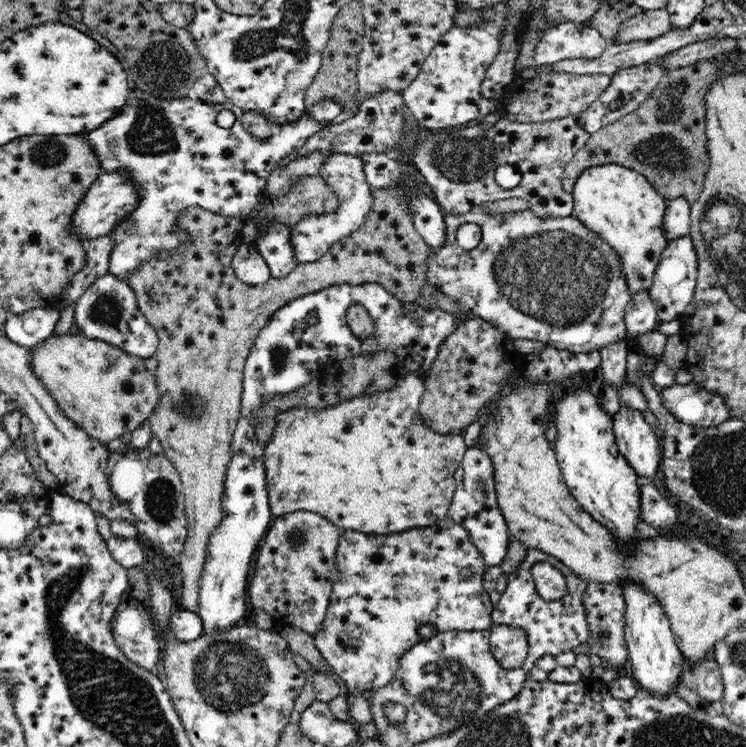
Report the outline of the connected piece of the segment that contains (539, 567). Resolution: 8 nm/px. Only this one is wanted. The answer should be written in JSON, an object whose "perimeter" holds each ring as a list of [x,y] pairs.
{"perimeter":[[[538,561],[532,566],[531,573],[533,574],[535,589],[546,602],[560,600],[562,596],[568,594],[565,576],[550,562]]]}

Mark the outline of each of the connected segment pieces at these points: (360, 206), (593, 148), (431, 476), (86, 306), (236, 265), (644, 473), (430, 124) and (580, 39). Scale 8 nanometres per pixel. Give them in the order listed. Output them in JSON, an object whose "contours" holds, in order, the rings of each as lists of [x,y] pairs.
{"contours":[[[[336,153],[324,162],[319,172],[332,192],[338,196],[339,206],[330,213],[305,215],[290,227],[289,246],[293,250],[293,258],[298,264],[313,263],[329,251],[329,247],[337,240],[349,236],[367,218],[372,206],[372,188],[365,181],[361,158],[358,156]]],[[[700,60],[696,65],[668,70],[647,101],[642,102],[634,112],[592,134],[586,144],[576,152],[575,158],[565,166],[564,190],[571,193],[580,174],[592,166],[622,165],[643,174],[666,200],[684,197],[690,204],[696,202],[704,188],[705,176],[710,166],[705,135],[705,93],[714,77],[720,74],[721,69],[717,68],[714,60]]],[[[406,372],[400,383],[389,389],[387,393],[374,395],[359,395],[346,401],[341,401],[337,406],[328,409],[292,409],[279,412],[276,416],[277,428],[274,431],[272,441],[264,448],[264,466],[267,467],[267,489],[269,504],[274,517],[290,514],[296,511],[308,511],[321,514],[342,531],[356,531],[368,534],[392,534],[404,532],[410,529],[423,529],[432,526],[440,518],[447,516],[451,506],[455,488],[454,472],[461,465],[463,456],[468,448],[464,441],[465,434],[437,434],[434,430],[412,422],[416,418],[417,408],[425,392],[424,378],[415,373]]],[[[110,273],[96,278],[75,303],[75,331],[91,339],[106,341],[142,359],[155,355],[159,343],[156,329],[139,309],[136,295],[126,280],[120,280]]],[[[254,243],[241,244],[230,263],[235,276],[246,284],[257,286],[271,278],[271,270]]],[[[620,406],[618,412],[613,415],[613,419],[613,430],[619,453],[626,458],[633,472],[650,481],[660,475],[662,439],[656,436],[654,427],[645,422],[642,411]]],[[[505,1],[482,8],[487,12],[487,25],[476,29],[460,29],[454,25],[434,45],[423,60],[420,72],[400,92],[406,108],[420,125],[426,128],[466,127],[480,115],[478,104],[487,68],[494,62],[499,49],[499,38],[506,29]]],[[[561,23],[539,32],[535,46],[537,63],[553,63],[570,59],[598,58],[607,48],[607,39],[596,29],[580,23]]]]}

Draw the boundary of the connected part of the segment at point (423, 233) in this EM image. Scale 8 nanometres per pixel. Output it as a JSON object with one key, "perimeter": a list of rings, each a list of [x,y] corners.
{"perimeter":[[[424,194],[414,198],[415,229],[431,248],[446,244],[444,210],[434,198]]]}

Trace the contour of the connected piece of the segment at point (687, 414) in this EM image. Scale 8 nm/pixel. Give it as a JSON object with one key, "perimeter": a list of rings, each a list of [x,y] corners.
{"perimeter":[[[693,381],[660,389],[666,409],[682,424],[712,429],[730,419],[729,408],[718,395],[701,389]]]}

